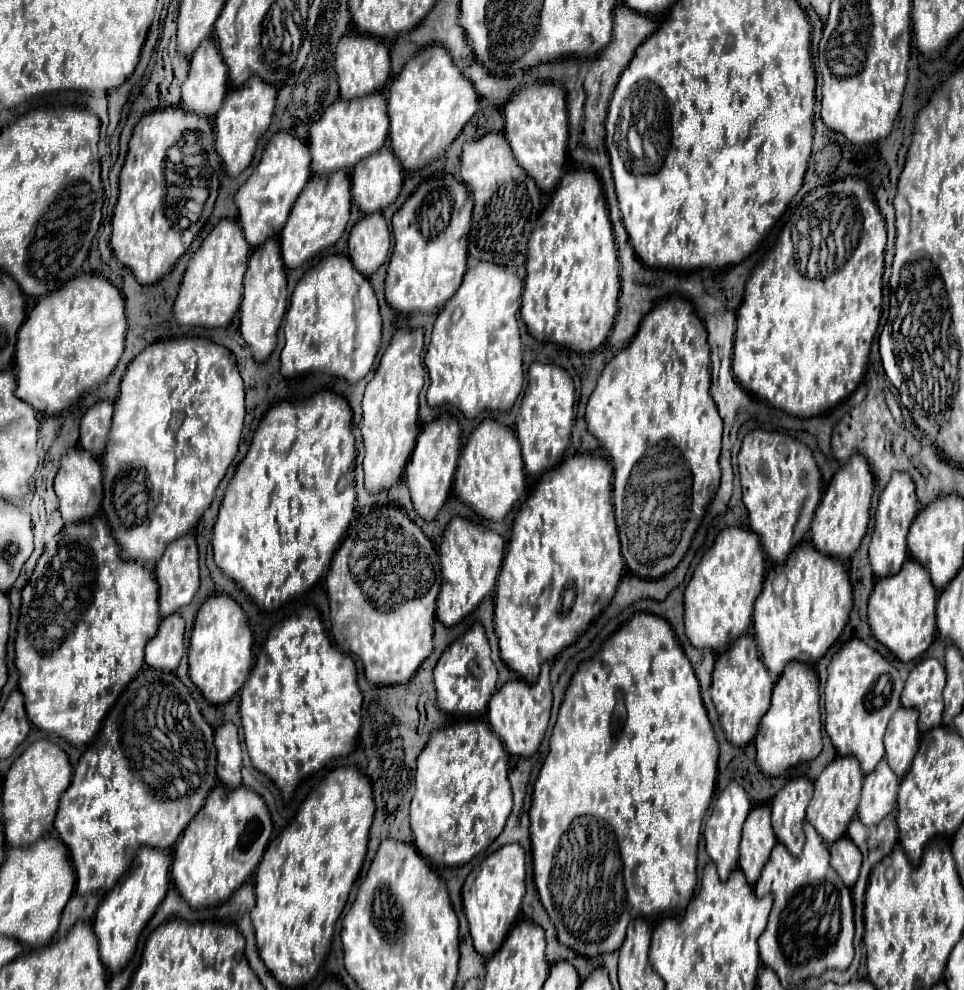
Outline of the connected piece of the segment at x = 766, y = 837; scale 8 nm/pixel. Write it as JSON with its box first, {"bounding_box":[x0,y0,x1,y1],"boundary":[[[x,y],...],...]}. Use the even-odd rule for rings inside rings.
{"bounding_box":[739,806,777,886],"boundary":[[[769,806],[753,808],[743,826],[743,838],[739,846],[739,868],[745,874],[749,886],[755,886],[759,880],[775,844],[777,840],[771,828]]]}

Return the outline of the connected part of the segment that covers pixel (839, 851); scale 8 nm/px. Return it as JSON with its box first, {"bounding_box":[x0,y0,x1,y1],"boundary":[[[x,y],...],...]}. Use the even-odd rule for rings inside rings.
{"bounding_box":[829,836,861,888],"boundary":[[[847,836],[841,838],[841,842],[835,842],[829,848],[829,852],[831,852],[831,866],[839,872],[841,880],[849,888],[853,888],[861,870],[861,852]]]}

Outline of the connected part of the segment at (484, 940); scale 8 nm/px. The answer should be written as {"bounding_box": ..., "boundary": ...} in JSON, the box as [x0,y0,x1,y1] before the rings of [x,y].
{"bounding_box":[463,844,525,958],"boundary":[[[519,844],[503,846],[501,850],[485,858],[481,866],[467,876],[463,886],[463,908],[469,920],[473,946],[483,958],[493,956],[501,948],[507,932],[511,930],[519,916],[523,896],[525,896],[525,852]]]}

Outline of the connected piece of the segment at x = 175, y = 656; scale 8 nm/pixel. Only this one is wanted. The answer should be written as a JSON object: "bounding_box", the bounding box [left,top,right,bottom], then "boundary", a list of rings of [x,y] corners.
{"bounding_box":[145,614,185,672],"boundary":[[[179,614],[163,618],[155,638],[145,648],[145,662],[155,670],[173,672],[185,652],[185,620]]]}

